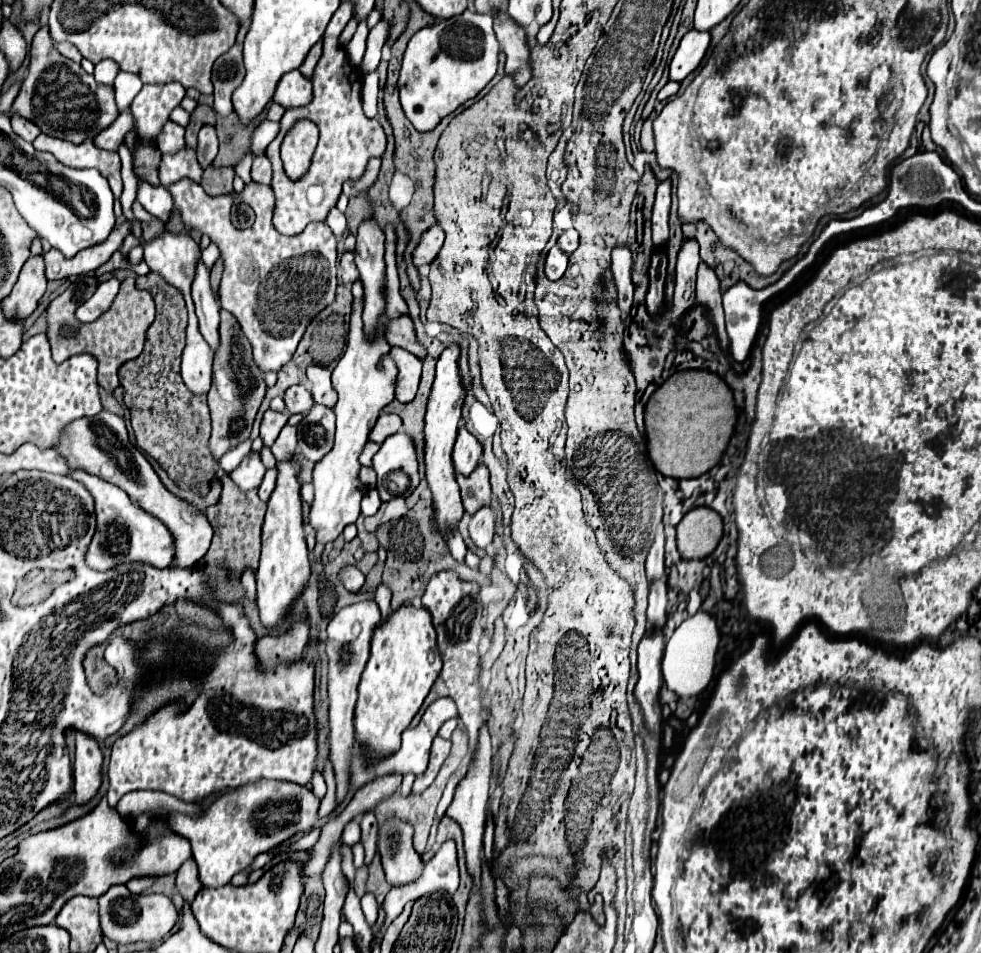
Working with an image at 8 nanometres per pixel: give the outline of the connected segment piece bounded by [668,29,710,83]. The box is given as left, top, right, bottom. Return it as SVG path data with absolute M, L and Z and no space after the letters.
M688 31L682 41L680 47L670 63L670 75L668 81L682 81L684 77L688 77L702 61L702 57L706 55L706 49L710 45L710 33L702 33L702 31Z

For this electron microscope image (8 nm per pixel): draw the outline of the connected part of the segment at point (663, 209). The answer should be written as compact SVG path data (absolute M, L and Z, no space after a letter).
M670 183L658 185L656 203L652 209L652 241L654 249L660 249L668 241L668 211L670 211Z

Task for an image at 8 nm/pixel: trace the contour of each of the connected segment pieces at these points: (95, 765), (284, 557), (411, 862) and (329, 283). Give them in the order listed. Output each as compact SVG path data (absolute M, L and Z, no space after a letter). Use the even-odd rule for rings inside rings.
M76 733L76 761L74 761L74 779L76 779L76 805L86 805L94 799L102 785L102 763L98 743L92 737Z
M288 459L276 463L276 469L278 479L276 489L268 499L268 511L262 525L262 555L260 567L256 571L256 605L260 609L260 619L266 627L274 627L286 617L290 603L304 591L310 577L308 547L302 527L302 499L298 481L300 465L294 459Z
M388 819L378 829L378 853L386 881L390 885L406 885L422 873L422 859L412 847L414 827L400 819Z
M178 181L178 185L170 187L168 191L174 197L176 209L182 213L182 223L186 225L186 229L202 231L220 247L220 257L224 259L224 275L222 275L220 289L218 289L220 303L222 303L222 309L230 311L238 319L242 331L250 339L256 365L262 371L280 371L280 367L292 359L310 321L326 305L330 305L330 301L334 301L334 289L336 289L336 237L334 237L334 233L330 231L330 227L326 223L310 223L298 237L286 237L286 235L278 233L272 225L276 197L268 185L250 183L250 185L246 185L242 195L232 193L232 195L210 197L196 183ZM234 201L248 203L254 209L256 221L254 221L252 229L238 231L232 227L230 207Z

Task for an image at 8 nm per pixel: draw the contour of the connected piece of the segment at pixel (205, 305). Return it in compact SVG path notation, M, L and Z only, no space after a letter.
M200 259L196 265L196 275L192 283L192 299L196 305L196 315L200 321L200 333L208 341L208 345L218 349L218 323L220 323L220 305L210 287L210 271Z

